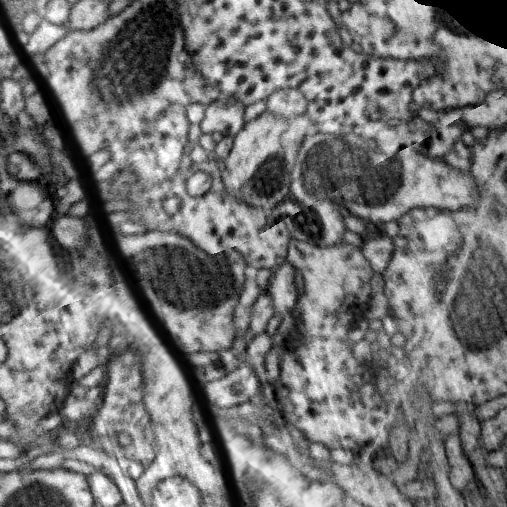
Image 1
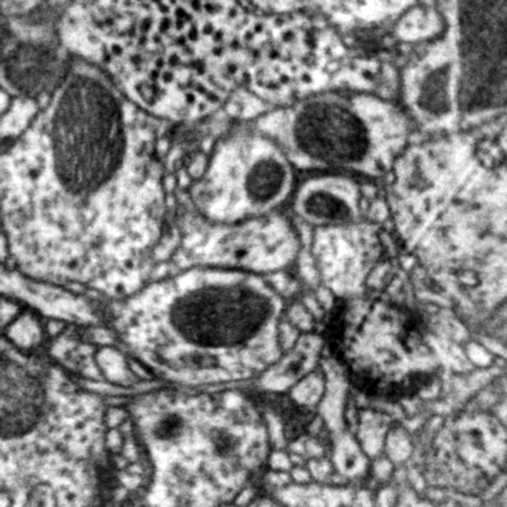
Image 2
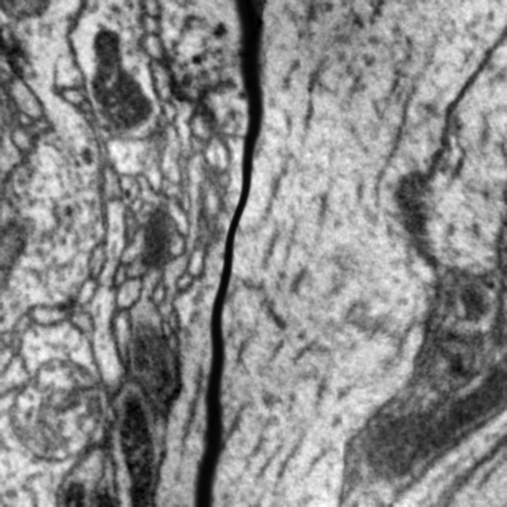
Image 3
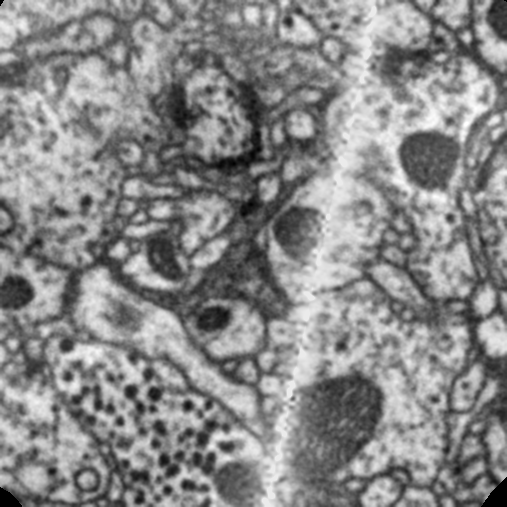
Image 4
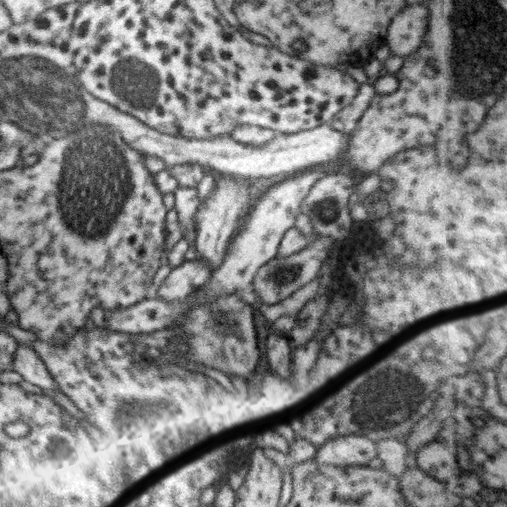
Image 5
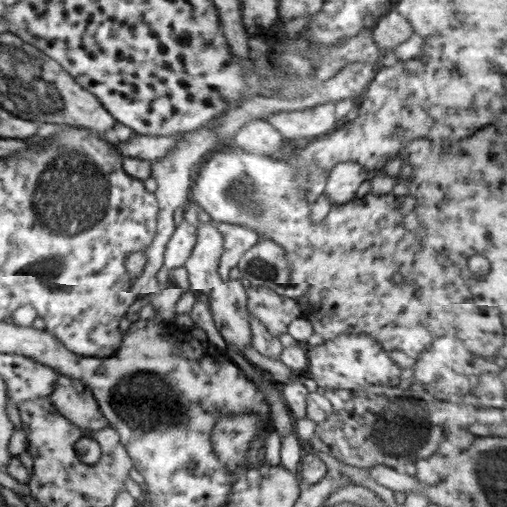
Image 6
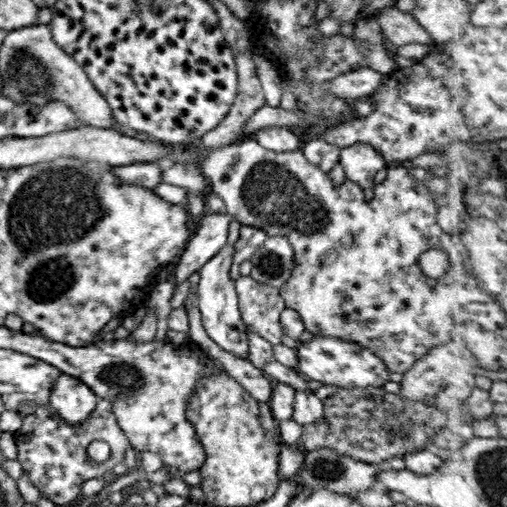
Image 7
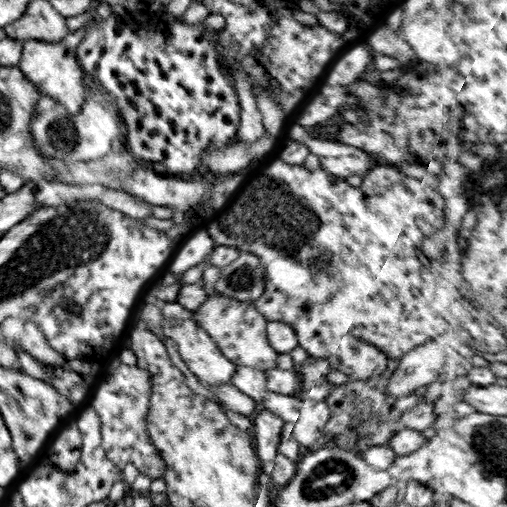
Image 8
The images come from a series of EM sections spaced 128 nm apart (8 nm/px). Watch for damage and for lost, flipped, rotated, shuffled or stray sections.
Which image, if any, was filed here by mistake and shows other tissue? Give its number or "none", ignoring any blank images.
3

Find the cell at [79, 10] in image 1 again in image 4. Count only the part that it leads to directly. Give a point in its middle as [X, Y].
[381, 491]

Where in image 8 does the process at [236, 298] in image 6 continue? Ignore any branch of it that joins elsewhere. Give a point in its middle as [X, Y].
[211, 368]

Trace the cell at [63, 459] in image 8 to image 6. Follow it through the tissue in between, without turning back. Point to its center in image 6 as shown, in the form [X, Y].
[73, 400]

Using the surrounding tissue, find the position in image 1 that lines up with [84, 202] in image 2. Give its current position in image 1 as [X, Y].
[90, 135]

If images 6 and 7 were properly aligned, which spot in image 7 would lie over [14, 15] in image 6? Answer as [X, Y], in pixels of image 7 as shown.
[39, 13]

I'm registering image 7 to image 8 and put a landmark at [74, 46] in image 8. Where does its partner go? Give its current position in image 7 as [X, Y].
[60, 33]

